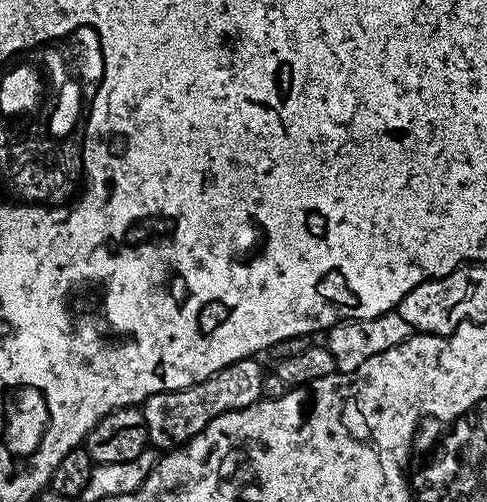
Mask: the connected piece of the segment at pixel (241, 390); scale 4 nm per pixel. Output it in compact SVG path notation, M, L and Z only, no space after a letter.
M256 357L239 359L192 387L163 391L145 399L142 410L146 417L149 444L167 453L187 445L198 433L202 433L202 429L206 429L206 425L210 425L214 417L227 411L241 411L244 407L259 403L266 374L265 368L260 368L260 361Z

